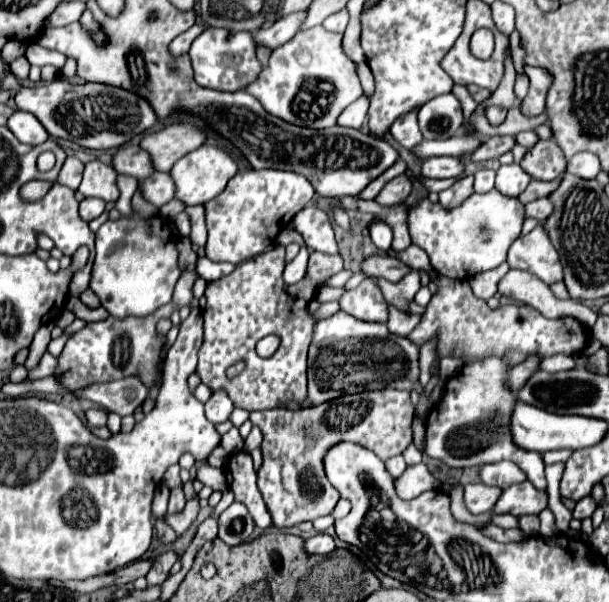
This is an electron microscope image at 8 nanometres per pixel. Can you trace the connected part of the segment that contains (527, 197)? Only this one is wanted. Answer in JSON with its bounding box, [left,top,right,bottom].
[519,177,561,205]

